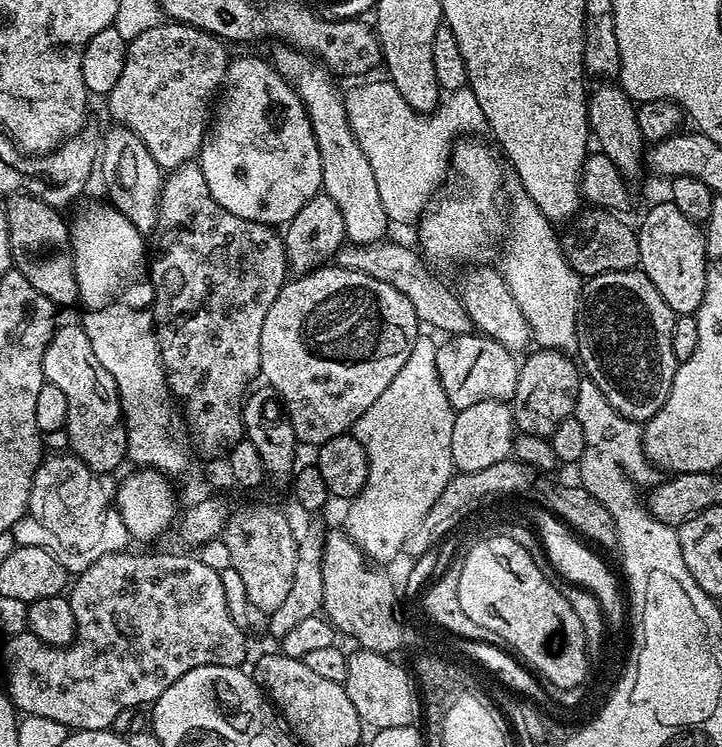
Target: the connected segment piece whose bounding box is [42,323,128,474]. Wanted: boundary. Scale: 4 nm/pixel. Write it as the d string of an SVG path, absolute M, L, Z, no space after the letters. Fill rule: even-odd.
M79 323L57 327L53 332L46 352L42 358L42 370L47 383L58 386L62 394L66 394L66 410L68 422L66 433L72 443L71 451L97 474L112 472L120 463L125 463L128 455L128 431L124 429L124 414L120 411L120 395L116 389L114 378L106 374L106 366L98 362L94 354L94 346L90 346L90 338L86 338L83 327Z

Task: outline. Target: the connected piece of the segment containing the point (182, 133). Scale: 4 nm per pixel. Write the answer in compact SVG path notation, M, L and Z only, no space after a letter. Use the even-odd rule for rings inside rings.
M161 22L154 30L145 30L138 38L128 41L126 66L122 66L122 75L114 90L106 97L108 112L121 128L129 128L150 150L154 162L158 162L161 170L180 168L191 164L199 157L200 148L204 144L205 135L210 127L210 113L214 101L221 91L224 76L228 72L230 55L225 41L219 40L210 32L203 32L189 24Z

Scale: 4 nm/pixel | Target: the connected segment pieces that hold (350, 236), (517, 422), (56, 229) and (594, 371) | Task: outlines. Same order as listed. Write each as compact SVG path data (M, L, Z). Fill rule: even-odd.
M283 42L273 45L270 63L304 104L322 158L322 192L332 199L338 210L342 210L345 237L354 244L370 244L385 239L389 235L390 221L386 210L382 210L374 170L370 170L370 162L366 162L366 156L348 125L344 97L341 89L336 89L333 73L307 52Z
M537 347L535 351L529 351L520 364L518 386L510 401L512 423L526 434L548 438L562 421L575 413L582 372L577 361L567 352L542 347Z
M16 194L7 201L8 237L12 251L12 268L38 290L46 294L50 302L57 306L75 305L80 299L78 282L72 269L72 246L70 243L70 224L60 217L61 213L51 204L36 196Z
M639 267L600 273L597 276L589 276L583 281L580 289L580 309L576 315L577 342L575 355L578 357L578 364L582 369L583 375L587 377L587 379L592 380L594 386L596 386L598 390L602 392L603 397L606 398L606 402L608 402L618 414L626 417L627 420L647 422L651 416L658 414L658 410L662 410L662 406L670 394L670 386L674 382L674 374L676 373L678 363L676 355L674 354L674 346L672 345L672 334L674 332L674 322L676 318L677 313L672 312L670 306L666 306L666 298L662 298L662 294L658 294L658 286L654 286L654 282L650 282L650 278L645 272L640 271Z

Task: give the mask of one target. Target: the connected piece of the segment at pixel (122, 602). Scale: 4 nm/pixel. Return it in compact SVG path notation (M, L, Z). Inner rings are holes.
M125 550L121 552L106 553L97 555L97 560L89 568L84 568L80 572L80 577L72 584L72 589L66 592L70 610L74 612L74 622L76 623L76 637L71 644L63 648L49 648L48 645L38 639L37 636L25 634L22 636L9 636L4 644L4 666L2 666L2 676L32 676L32 664L60 664L60 723L69 730L80 731L109 729L118 714L127 708L136 710L145 704L151 706L156 703L156 699L178 682L182 674L194 670L198 666L230 666L239 668L248 656L248 640L244 637L245 629L230 618L230 610L226 606L226 590L222 590L222 578L220 573L206 566L202 560L195 555L192 556L171 556L168 552L160 552L157 556L143 556L140 552Z

